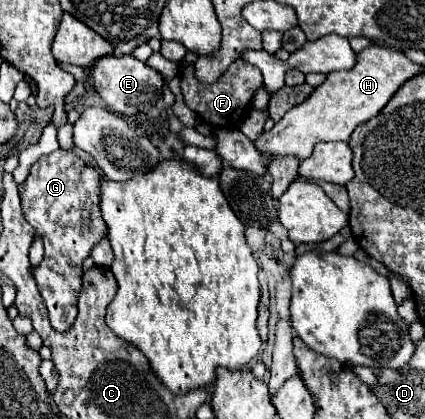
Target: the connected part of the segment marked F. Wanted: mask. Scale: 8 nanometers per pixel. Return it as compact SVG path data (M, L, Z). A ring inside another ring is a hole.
M236 59L216 83L200 83L194 75L194 65L186 65L184 73L180 73L180 89L184 95L184 103L198 115L198 119L218 125L218 127L230 127L238 125L244 117L254 93L262 87L262 73L258 67L244 63L242 59Z

